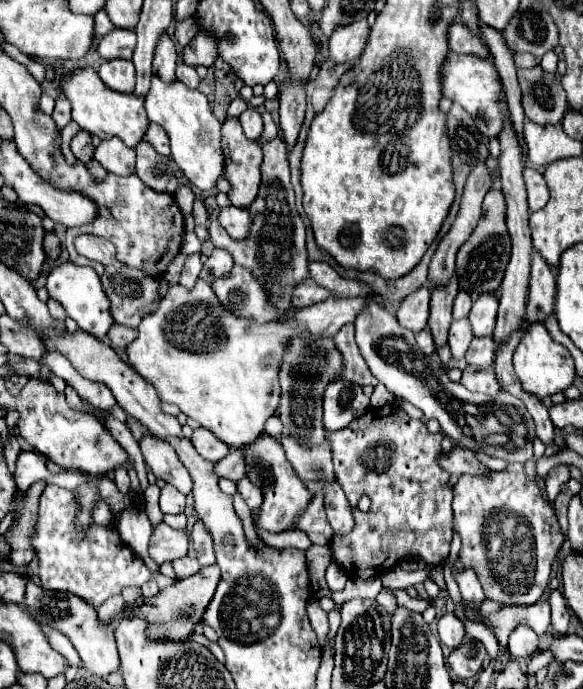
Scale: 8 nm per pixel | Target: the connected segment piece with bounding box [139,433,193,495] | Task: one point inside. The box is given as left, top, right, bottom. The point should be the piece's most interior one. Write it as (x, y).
(158, 456)

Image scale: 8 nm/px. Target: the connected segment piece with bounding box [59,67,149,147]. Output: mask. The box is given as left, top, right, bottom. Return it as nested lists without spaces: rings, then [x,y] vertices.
[[[81,67],[81,69],[71,69],[61,77],[59,83],[61,95],[65,95],[71,105],[73,105],[73,119],[81,125],[91,135],[97,135],[99,139],[107,137],[119,137],[127,147],[135,147],[145,131],[147,131],[147,115],[143,107],[143,99],[137,99],[137,95],[127,93],[119,95],[117,91],[111,91],[97,75],[93,67]]]

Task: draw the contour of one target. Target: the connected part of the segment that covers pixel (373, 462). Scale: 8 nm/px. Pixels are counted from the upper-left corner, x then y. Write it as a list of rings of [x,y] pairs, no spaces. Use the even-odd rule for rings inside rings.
[[[387,405],[387,431],[377,423],[375,411],[361,415],[345,429],[327,431],[335,479],[343,487],[355,517],[351,533],[335,535],[331,541],[335,563],[349,577],[369,579],[383,575],[379,571],[393,569],[407,557],[423,559],[425,563],[441,563],[447,559],[453,537],[453,495],[447,487],[447,473],[435,463],[441,439],[443,433],[431,435],[423,421],[409,419],[395,405]],[[363,493],[371,497],[369,513],[357,509]]]

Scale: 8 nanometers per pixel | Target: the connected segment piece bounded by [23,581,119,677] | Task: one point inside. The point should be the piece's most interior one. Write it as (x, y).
(94, 642)

